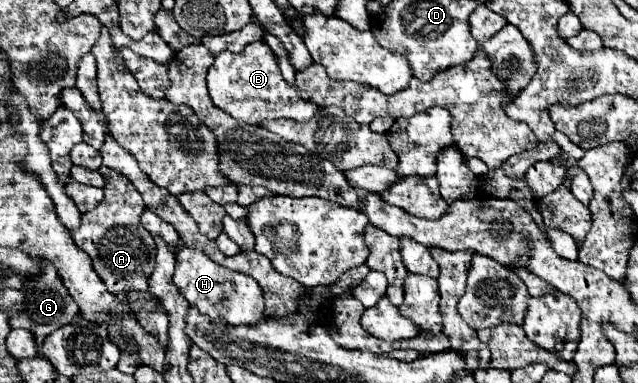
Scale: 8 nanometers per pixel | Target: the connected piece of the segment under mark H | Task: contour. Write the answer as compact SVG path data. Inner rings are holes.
M181 246L177 250L175 258L177 258L177 268L175 268L173 282L191 306L199 308L203 314L207 314L213 320L223 318L231 326L255 324L265 318L263 294L261 294L259 284L251 276L217 266L211 258L205 258L205 254L201 254L201 250L191 250L185 246Z

